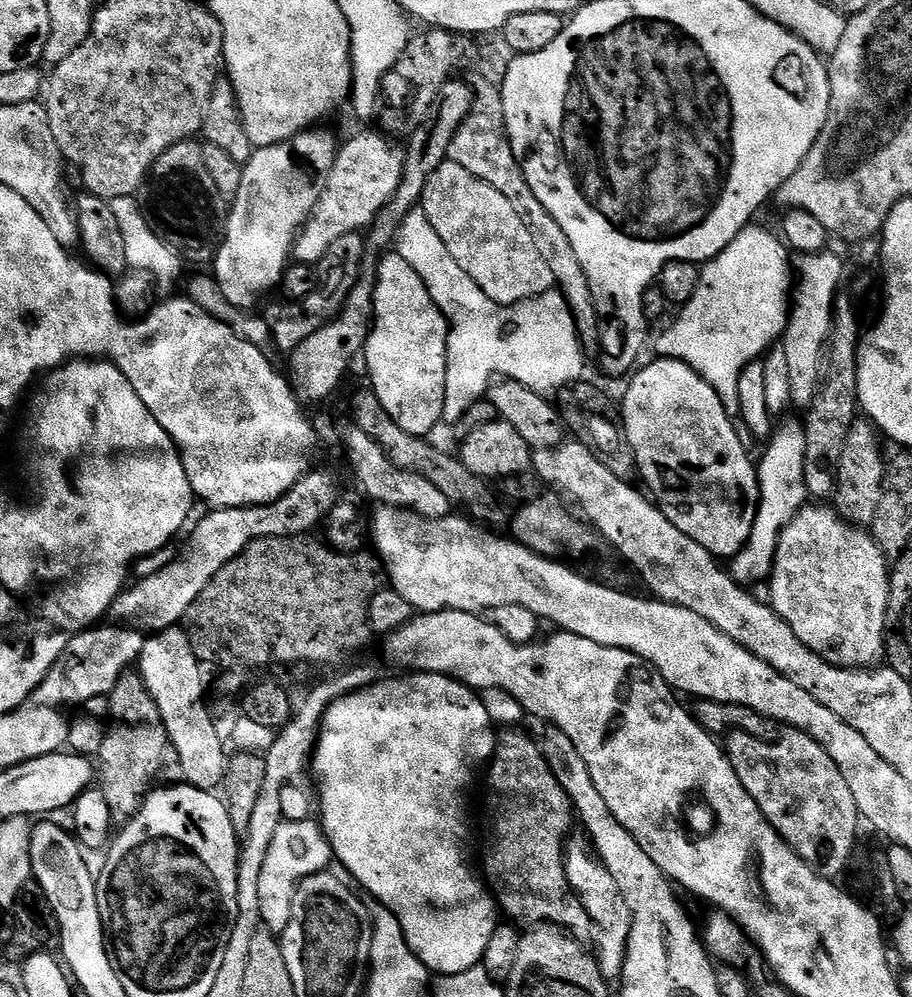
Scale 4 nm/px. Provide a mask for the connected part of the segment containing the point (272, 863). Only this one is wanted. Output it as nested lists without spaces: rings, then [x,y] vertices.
[[[315,819],[306,822],[290,822],[285,820],[278,826],[278,834],[274,834],[274,842],[270,842],[270,851],[266,853],[266,863],[262,866],[262,878],[258,878],[259,906],[262,906],[262,924],[273,934],[282,934],[290,922],[290,910],[294,906],[296,888],[306,878],[325,871],[328,863],[333,863],[332,847],[326,838],[323,827]]]

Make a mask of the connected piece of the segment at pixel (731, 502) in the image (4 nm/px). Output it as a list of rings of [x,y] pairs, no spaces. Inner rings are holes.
[[[656,358],[653,361],[653,364],[646,365],[644,369],[641,367],[631,377],[633,380],[629,382],[628,389],[624,392],[624,412],[622,408],[624,437],[634,450],[639,479],[644,479],[643,487],[654,497],[656,507],[662,510],[662,514],[666,514],[666,518],[670,518],[670,522],[674,522],[674,526],[678,526],[678,530],[682,530],[682,534],[694,538],[694,542],[698,542],[698,546],[702,546],[717,558],[731,558],[744,549],[754,530],[756,509],[760,507],[760,478],[757,465],[748,457],[748,452],[744,449],[745,437],[743,435],[740,437],[736,433],[736,428],[732,425],[733,417],[726,410],[726,406],[722,406],[722,398],[718,398],[714,386],[710,386],[710,382],[706,382],[706,378],[702,378],[694,369],[682,362],[663,358]]]

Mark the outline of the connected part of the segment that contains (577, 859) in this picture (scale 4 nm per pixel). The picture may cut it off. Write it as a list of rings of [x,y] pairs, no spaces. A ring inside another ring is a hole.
[[[572,838],[567,841],[564,849],[564,873],[568,884],[579,898],[580,905],[593,922],[590,940],[591,943],[596,943],[596,948],[594,947],[596,965],[600,967],[600,972],[604,975],[605,980],[619,981],[628,953],[632,915],[630,906],[626,906],[622,894],[618,890],[618,882],[614,882],[610,870],[606,870],[603,862],[594,855],[592,844],[584,838],[581,840]]]

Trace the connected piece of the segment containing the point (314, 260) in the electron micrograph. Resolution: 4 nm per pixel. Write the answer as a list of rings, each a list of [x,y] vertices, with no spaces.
[[[360,132],[352,136],[348,141],[339,145],[336,153],[336,161],[326,178],[326,186],[314,206],[311,216],[304,223],[294,241],[294,256],[299,263],[319,265],[319,260],[339,242],[343,236],[351,232],[367,229],[376,220],[376,216],[390,202],[394,190],[398,190],[398,182],[402,182],[402,170],[404,169],[405,149],[400,148],[399,143],[393,142],[387,135],[376,132]]]

